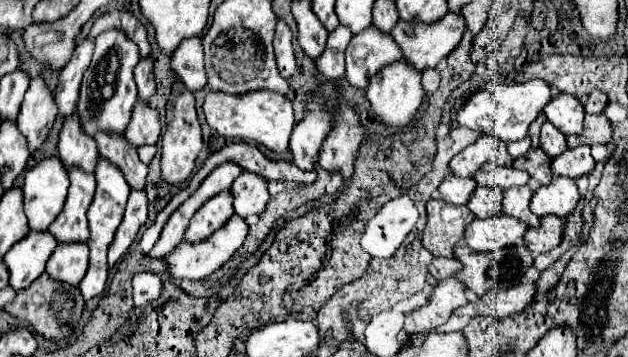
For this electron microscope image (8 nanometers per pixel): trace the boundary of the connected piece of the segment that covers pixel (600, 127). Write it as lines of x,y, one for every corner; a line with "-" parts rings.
586,115
584,119
584,131
578,135
580,143
584,145
598,145
598,143
610,143
612,139
612,127
606,115

